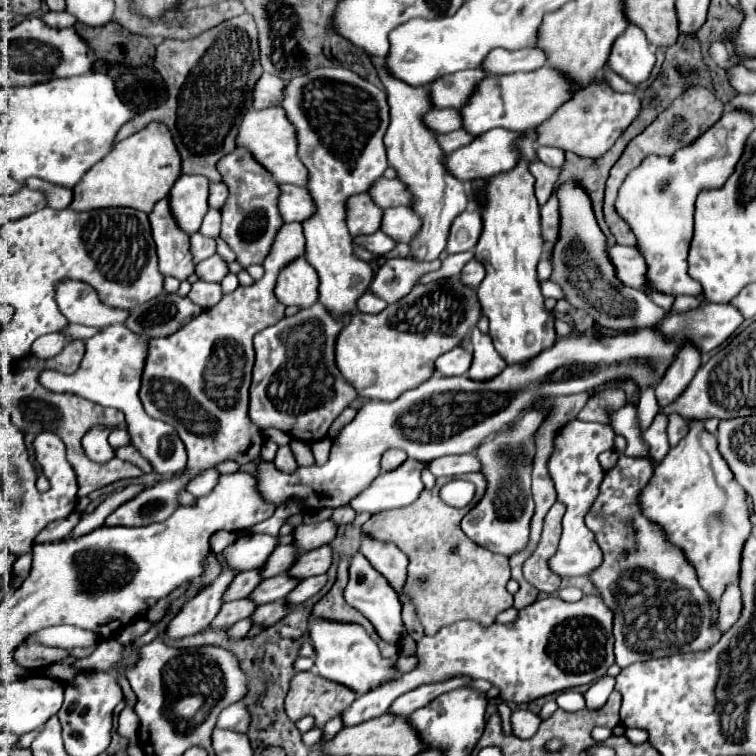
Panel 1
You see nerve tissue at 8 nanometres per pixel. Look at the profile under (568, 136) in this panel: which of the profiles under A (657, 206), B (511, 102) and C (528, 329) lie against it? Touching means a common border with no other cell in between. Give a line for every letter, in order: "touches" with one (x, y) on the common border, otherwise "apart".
A: apart
B: touches (557, 109)
C: touches (536, 136)

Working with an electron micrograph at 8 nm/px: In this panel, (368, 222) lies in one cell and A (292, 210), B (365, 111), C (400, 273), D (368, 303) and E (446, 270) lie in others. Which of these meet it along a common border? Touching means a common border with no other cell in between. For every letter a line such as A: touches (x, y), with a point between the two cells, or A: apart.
A: apart
B: touches (346, 211)
C: apart
D: apart
E: apart

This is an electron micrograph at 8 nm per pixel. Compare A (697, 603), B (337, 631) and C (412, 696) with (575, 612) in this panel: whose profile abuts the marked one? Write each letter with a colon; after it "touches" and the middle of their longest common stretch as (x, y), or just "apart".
A: touches (612, 624)
B: touches (380, 685)
C: touches (428, 683)

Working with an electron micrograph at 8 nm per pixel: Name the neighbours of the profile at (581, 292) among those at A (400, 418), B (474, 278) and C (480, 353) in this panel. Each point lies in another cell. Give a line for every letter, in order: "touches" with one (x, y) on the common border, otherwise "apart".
A: touches (641, 328)
B: apart
C: apart

